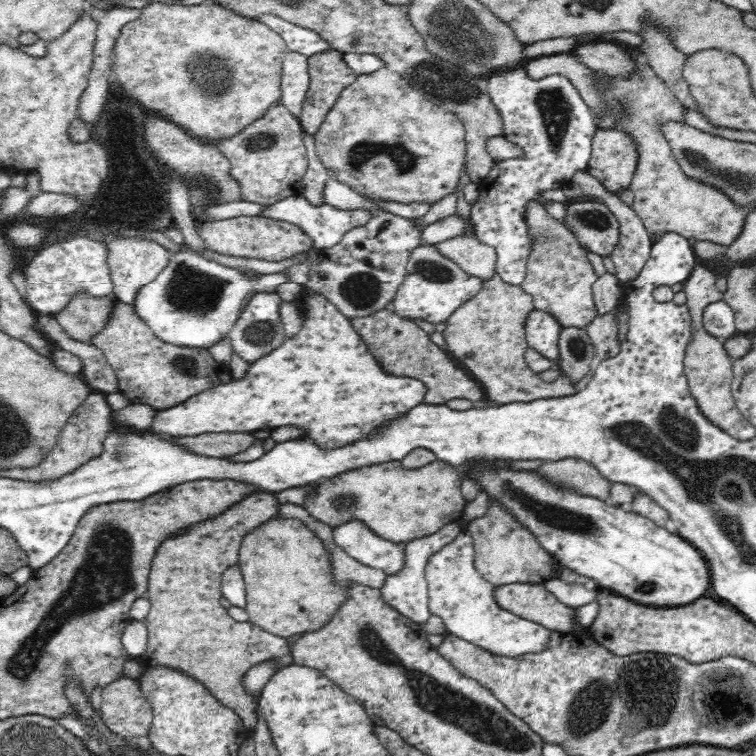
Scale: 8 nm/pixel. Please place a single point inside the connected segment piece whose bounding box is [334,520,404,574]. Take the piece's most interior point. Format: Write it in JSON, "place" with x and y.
{"place":[361,543]}

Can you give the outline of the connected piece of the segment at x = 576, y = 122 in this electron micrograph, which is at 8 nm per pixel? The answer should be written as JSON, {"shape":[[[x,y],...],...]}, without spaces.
{"shape":[[[522,60],[518,66],[510,70],[494,70],[488,74],[488,94],[500,112],[500,118],[504,120],[504,138],[522,150],[526,150],[526,158],[510,158],[510,160],[500,160],[492,166],[490,174],[480,180],[478,186],[478,202],[472,204],[470,212],[470,224],[474,224],[474,234],[478,240],[486,242],[486,246],[492,246],[498,254],[496,262],[496,274],[500,276],[502,282],[510,286],[522,286],[528,274],[528,262],[530,262],[530,232],[526,228],[526,206],[536,200],[536,202],[546,202],[538,200],[536,192],[542,188],[562,188],[566,182],[572,182],[572,174],[576,170],[586,170],[590,156],[592,156],[592,140],[594,134],[598,132],[598,122],[590,110],[590,106],[582,100],[578,88],[572,84],[570,78],[562,74],[550,74],[546,78],[534,80],[528,74],[526,68],[528,60]]]}

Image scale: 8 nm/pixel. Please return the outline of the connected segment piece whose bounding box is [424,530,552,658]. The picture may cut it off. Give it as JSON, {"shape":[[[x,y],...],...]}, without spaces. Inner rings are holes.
{"shape":[[[464,530],[446,544],[440,552],[432,554],[426,564],[426,582],[430,592],[430,612],[444,620],[448,634],[472,642],[496,656],[518,658],[526,654],[540,654],[548,648],[552,630],[542,624],[524,620],[508,610],[502,610],[494,600],[494,584],[482,578],[474,566],[474,540]]]}

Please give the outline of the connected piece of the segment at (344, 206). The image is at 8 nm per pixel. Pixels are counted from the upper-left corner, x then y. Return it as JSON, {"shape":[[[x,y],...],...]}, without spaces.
{"shape":[[[336,178],[326,182],[326,204],[338,208],[338,210],[372,210],[372,214],[380,214],[384,210],[376,208],[370,200],[362,198],[358,192],[354,192],[350,186],[338,182]]]}

